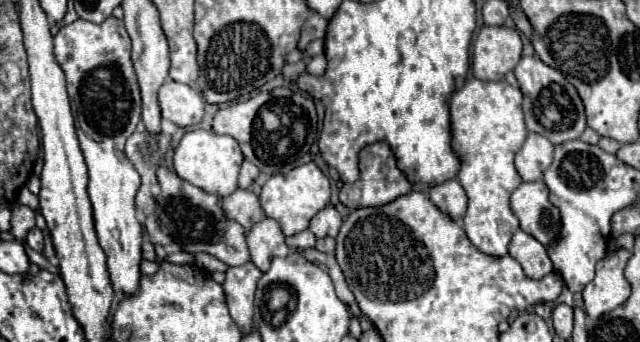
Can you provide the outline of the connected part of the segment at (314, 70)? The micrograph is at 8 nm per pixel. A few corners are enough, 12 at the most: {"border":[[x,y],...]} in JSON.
{"border":[[323,54],[313,56],[307,62],[307,72],[323,76],[327,60]]}

